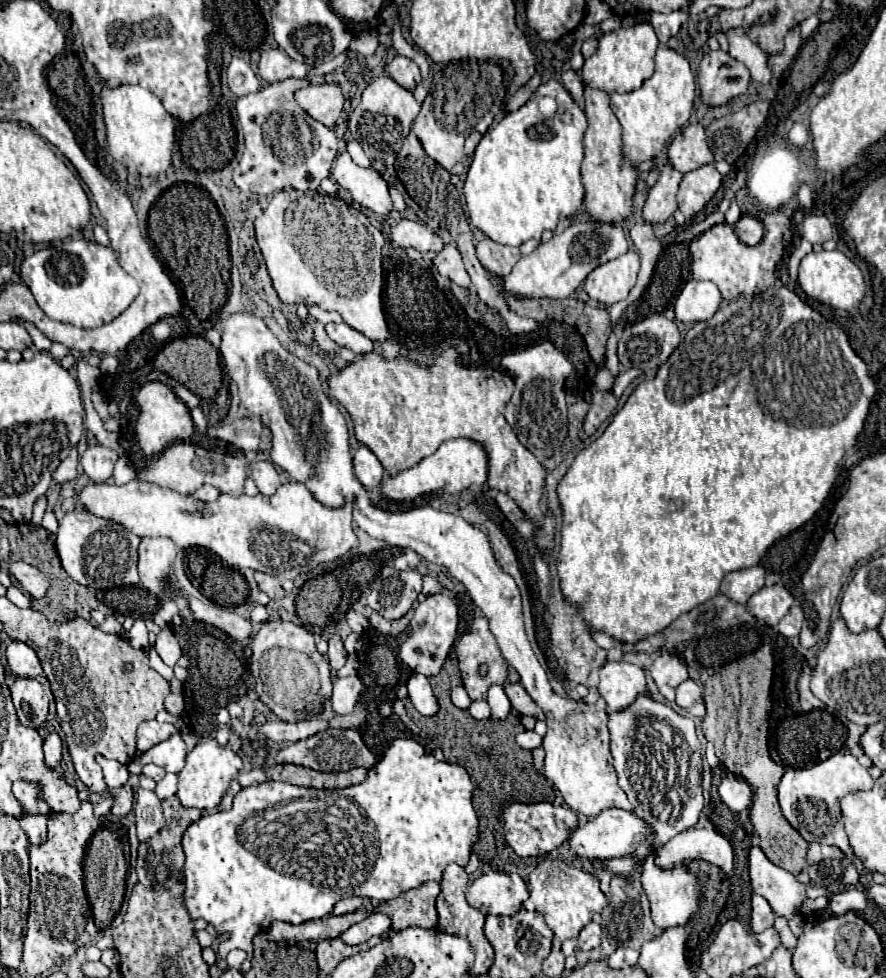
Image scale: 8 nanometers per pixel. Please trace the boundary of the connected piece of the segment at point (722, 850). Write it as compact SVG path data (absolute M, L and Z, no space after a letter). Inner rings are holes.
M708 829L684 831L656 851L656 863L660 867L674 867L676 863L686 863L692 859L712 861L724 873L732 873L734 869L734 851L730 841Z

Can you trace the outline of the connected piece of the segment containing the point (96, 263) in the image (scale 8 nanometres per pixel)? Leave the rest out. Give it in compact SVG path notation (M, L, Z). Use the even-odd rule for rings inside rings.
M58 241L48 249L26 257L20 267L24 285L32 291L38 307L54 321L94 329L116 319L136 299L138 283L120 267L114 249L96 241ZM56 271L56 279L48 273Z

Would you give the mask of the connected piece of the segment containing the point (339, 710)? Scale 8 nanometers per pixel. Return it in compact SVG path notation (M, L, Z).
M350 675L350 677L338 677L334 681L334 693L330 697L332 709L336 715L346 715L352 713L356 701L362 697L364 691L364 683L360 681L358 675Z

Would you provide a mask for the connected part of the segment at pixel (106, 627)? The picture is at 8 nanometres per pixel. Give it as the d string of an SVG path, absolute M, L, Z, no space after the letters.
M110 615L110 617L106 617L106 621L100 625L100 629L104 631L104 633L114 633L114 635L124 635L124 629L122 629L122 625L114 619L114 615Z

